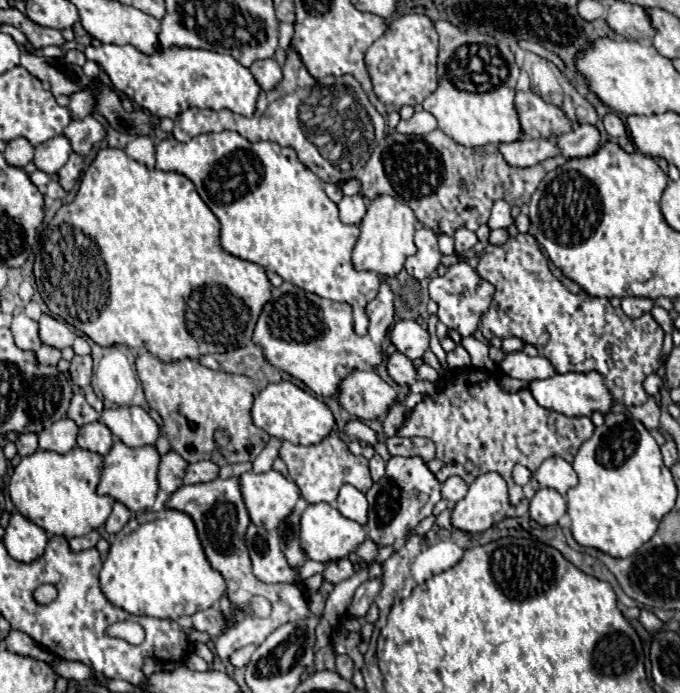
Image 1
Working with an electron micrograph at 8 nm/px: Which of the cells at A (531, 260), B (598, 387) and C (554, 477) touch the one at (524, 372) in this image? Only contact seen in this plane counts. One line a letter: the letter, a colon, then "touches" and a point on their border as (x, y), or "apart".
A: touches (548, 361)
B: touches (542, 378)
C: apart

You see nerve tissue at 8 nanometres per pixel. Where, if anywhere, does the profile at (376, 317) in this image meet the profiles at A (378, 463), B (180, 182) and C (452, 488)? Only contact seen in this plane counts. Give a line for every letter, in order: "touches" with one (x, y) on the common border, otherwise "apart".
A: apart
B: touches (259, 314)
C: apart

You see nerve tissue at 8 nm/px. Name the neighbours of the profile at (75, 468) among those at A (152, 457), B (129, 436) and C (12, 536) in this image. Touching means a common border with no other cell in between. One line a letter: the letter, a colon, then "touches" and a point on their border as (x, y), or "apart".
A: touches (99, 481)
B: apart
C: touches (31, 520)

